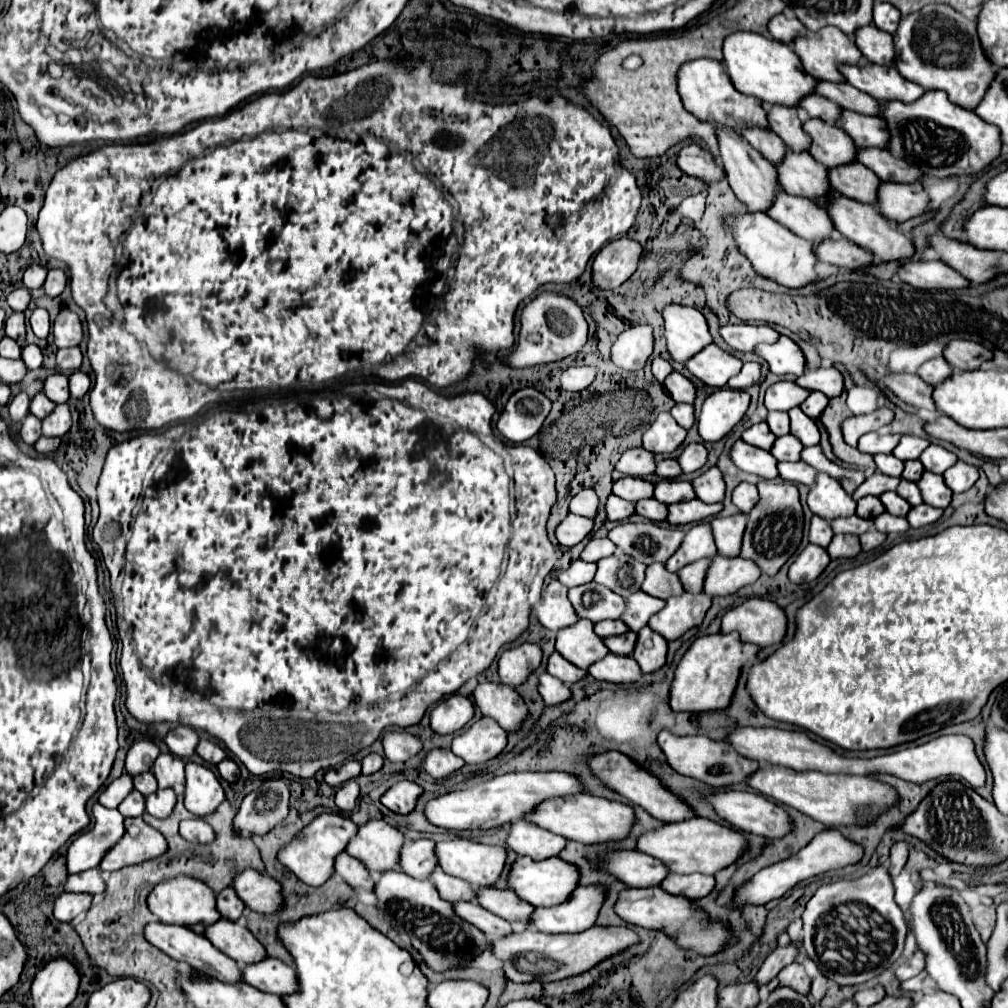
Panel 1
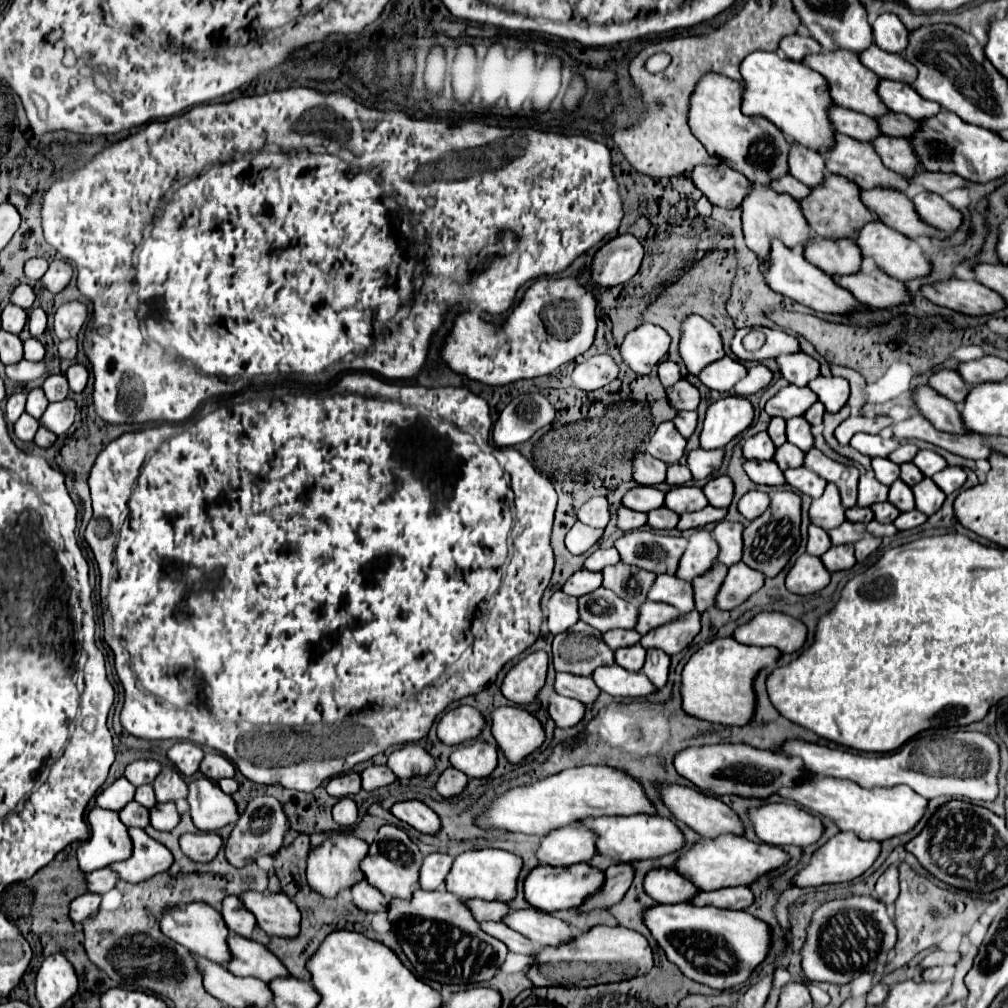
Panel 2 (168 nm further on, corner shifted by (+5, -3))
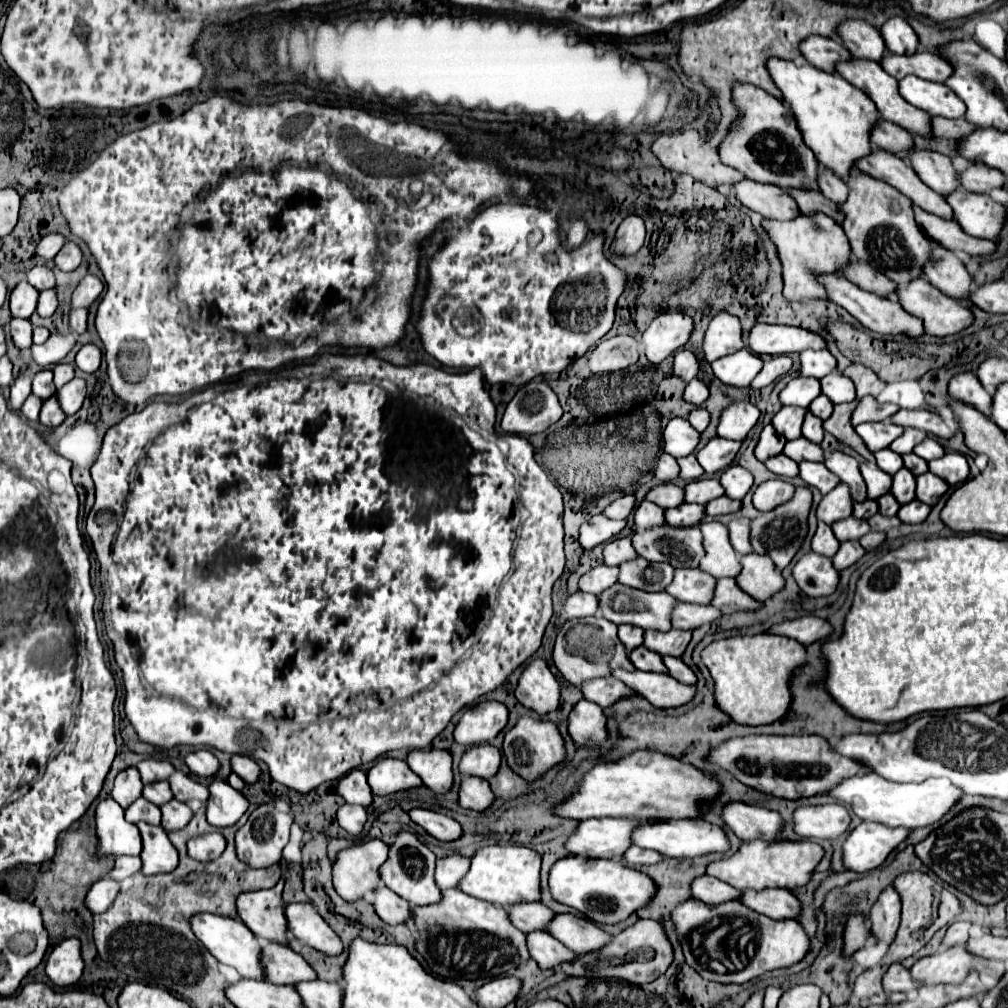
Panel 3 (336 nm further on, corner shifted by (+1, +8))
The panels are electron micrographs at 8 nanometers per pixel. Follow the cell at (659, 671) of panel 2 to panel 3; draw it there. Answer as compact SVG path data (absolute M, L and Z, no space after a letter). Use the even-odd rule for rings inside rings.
M662 657L668 673L678 679L680 683L686 683L686 685L694 685L696 683L696 675L682 663L682 659L678 657Z

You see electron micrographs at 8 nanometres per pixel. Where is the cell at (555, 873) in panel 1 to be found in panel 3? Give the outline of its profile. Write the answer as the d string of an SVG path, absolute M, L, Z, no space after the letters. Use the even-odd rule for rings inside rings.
M564 857L558 859L548 877L550 895L568 907L578 909L588 919L598 923L618 923L630 913L648 903L654 895L654 883L644 873L622 865L618 859L586 859L586 857Z

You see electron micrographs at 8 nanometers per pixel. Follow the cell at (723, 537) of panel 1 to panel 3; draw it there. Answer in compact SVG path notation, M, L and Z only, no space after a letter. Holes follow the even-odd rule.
M746 517L732 519L728 523L728 531L730 531L730 543L732 543L732 547L740 555L746 555L746 553L752 551L750 541L748 541L748 535L750 535L750 519L746 519Z

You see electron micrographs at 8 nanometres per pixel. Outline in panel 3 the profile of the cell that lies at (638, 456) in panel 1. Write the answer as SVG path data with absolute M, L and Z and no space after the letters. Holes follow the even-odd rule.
M662 453L658 459L656 459L656 467L654 467L654 475L660 479L660 481L672 481L678 477L678 463L672 455L668 453Z

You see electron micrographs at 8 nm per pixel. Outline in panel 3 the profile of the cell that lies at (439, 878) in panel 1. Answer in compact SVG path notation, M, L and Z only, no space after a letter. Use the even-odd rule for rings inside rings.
M516 903L506 907L506 913L510 915L510 923L514 923L514 927L518 927L524 933L544 929L546 921L554 917L554 911L550 911L542 903Z

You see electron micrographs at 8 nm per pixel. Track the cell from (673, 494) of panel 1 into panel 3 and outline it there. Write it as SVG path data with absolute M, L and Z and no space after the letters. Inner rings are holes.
M704 477L704 479L698 479L698 481L690 481L684 487L684 501L686 503L706 505L708 501L712 501L712 499L716 499L720 495L724 495L722 485L718 483L718 479L710 479L710 477Z

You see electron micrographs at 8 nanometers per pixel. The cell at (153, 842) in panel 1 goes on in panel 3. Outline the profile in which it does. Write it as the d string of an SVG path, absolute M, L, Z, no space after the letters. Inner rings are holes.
M138 823L138 829L142 835L142 873L156 875L172 871L178 865L178 851L170 843L166 831L148 823Z

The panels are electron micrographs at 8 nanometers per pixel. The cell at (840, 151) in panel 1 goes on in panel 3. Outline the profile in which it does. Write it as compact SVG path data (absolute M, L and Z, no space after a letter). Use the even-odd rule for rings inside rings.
M876 147L876 149L872 149L870 155L856 159L854 165L860 171L872 175L874 179L880 179L880 181L896 187L902 195L912 199L912 203L916 203L924 211L934 213L944 219L952 219L952 209L942 199L942 195L938 195L936 191L926 187L920 181L920 177L914 173L914 169L908 163L904 163L898 155L892 155L890 151Z

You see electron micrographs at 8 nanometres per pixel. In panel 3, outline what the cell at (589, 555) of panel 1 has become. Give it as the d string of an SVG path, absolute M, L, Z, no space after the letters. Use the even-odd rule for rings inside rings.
M630 535L628 537L614 537L612 541L608 541L604 545L604 563L606 565L620 565L628 559L634 559L636 557L636 551L632 547L632 541L630 541Z

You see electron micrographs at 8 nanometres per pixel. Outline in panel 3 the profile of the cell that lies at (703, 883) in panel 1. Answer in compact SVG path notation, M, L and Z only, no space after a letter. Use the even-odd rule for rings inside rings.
M762 889L762 891L744 891L738 901L748 909L764 913L772 919L796 919L800 911L798 899L788 889Z

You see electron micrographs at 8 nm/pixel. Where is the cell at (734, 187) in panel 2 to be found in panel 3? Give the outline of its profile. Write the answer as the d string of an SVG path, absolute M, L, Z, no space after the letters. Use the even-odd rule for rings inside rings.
M744 177L742 181L734 183L734 193L744 207L760 215L766 215L770 219L784 221L784 219L794 219L798 215L798 205L794 203L794 199L776 185L758 183Z

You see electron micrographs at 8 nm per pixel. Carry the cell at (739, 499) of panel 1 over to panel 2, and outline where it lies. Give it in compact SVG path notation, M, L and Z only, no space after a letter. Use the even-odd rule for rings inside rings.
M752 490L752 492L744 494L742 500L738 502L740 514L746 516L748 520L754 520L754 518L758 518L760 514L764 514L768 506L770 506L770 494L760 492L760 490Z

